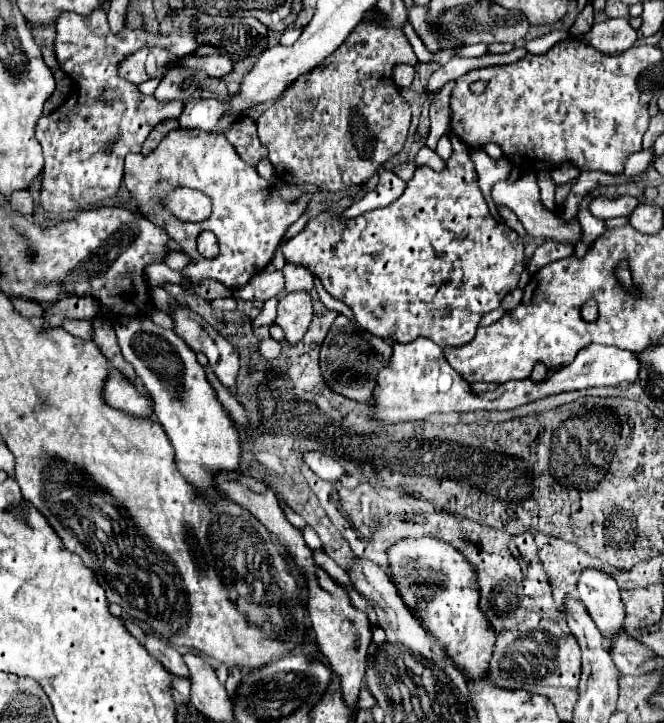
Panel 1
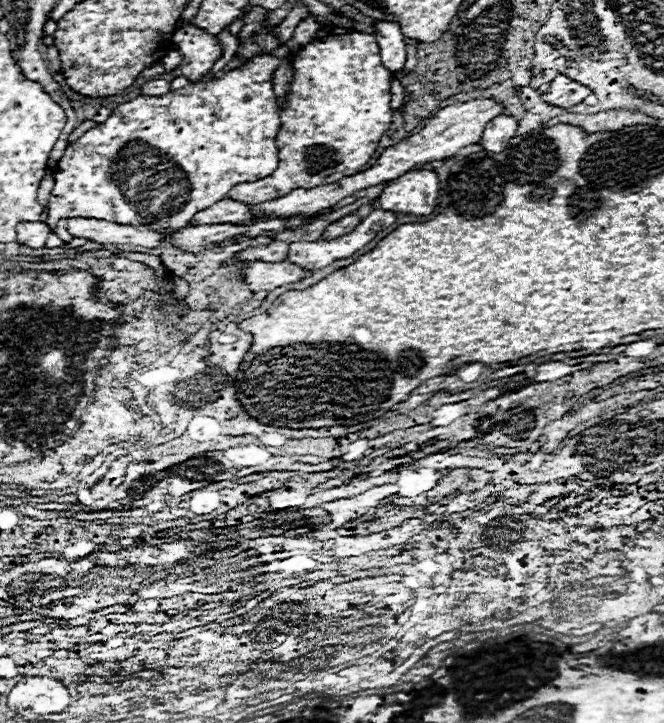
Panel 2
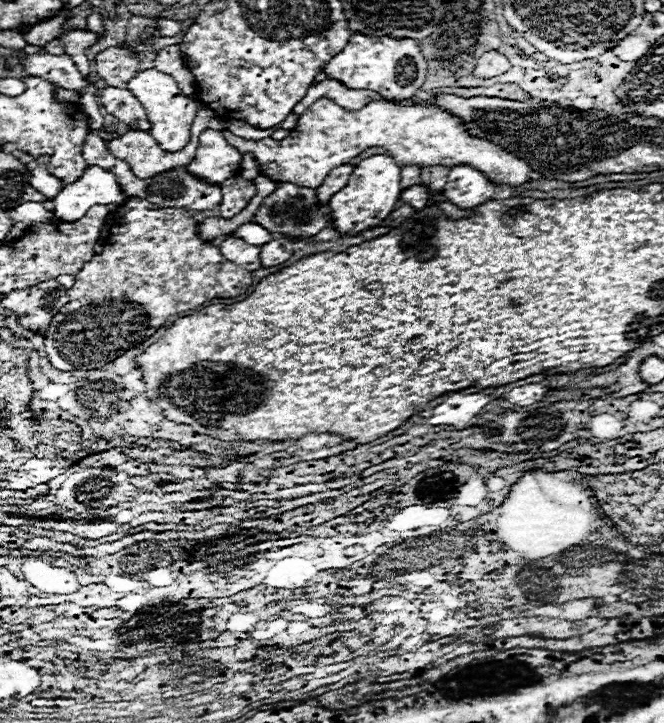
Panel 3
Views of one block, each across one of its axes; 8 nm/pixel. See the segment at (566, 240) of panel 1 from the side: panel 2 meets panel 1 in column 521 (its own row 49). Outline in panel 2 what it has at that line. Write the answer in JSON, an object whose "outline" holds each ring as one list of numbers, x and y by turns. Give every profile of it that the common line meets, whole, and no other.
{"outline":[[184,26,184,28,176,30,174,40,178,42,178,52,182,54,180,66,176,70,168,72,162,64,154,64,154,66,150,66,152,76,154,74,184,76,194,84,194,82,200,82,206,74,210,74,212,64,222,54,222,48,218,46,216,36,210,36,194,26]]}

